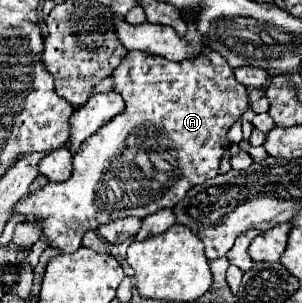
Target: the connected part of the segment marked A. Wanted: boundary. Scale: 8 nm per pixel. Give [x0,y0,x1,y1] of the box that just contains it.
[16,51,248,253]

